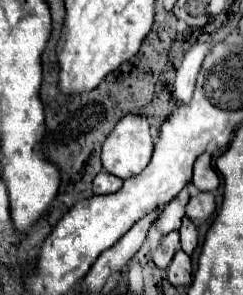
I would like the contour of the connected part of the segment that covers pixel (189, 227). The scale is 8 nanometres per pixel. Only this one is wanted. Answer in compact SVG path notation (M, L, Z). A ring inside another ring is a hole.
M183 217L183 225L181 225L179 233L181 233L181 249L187 255L191 255L193 249L197 247L197 229L189 217Z

